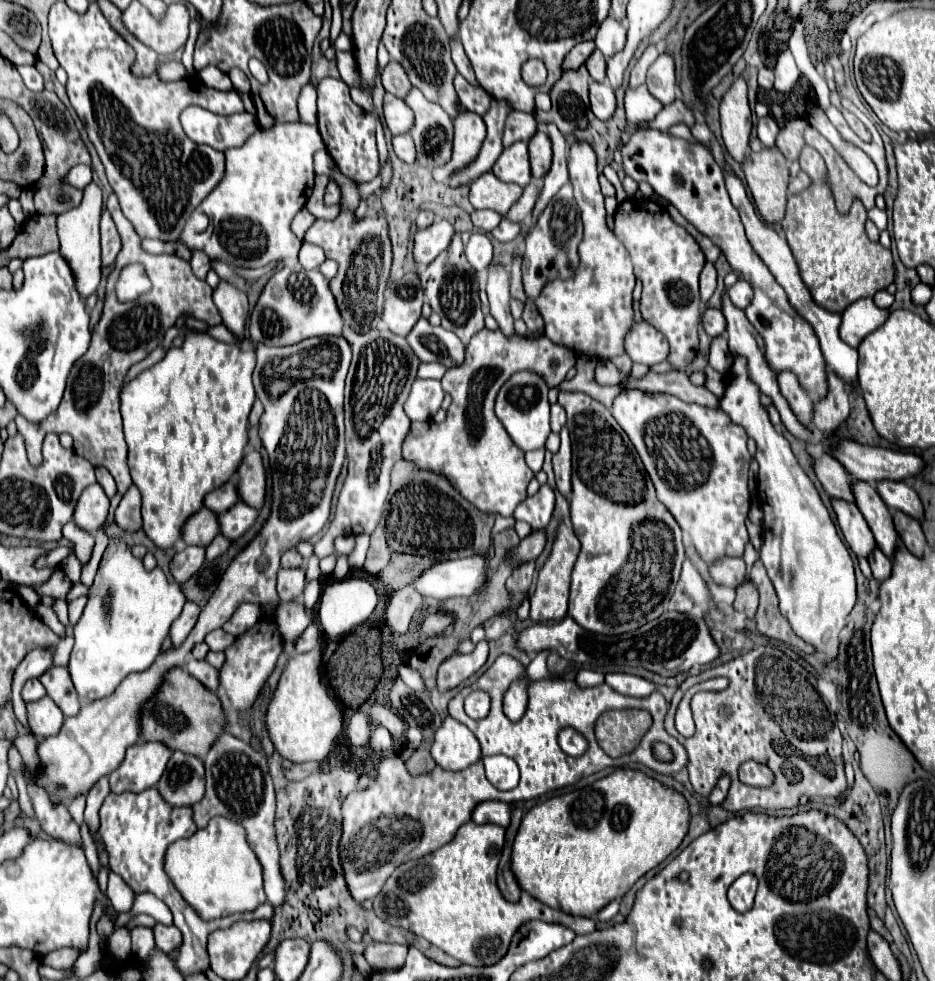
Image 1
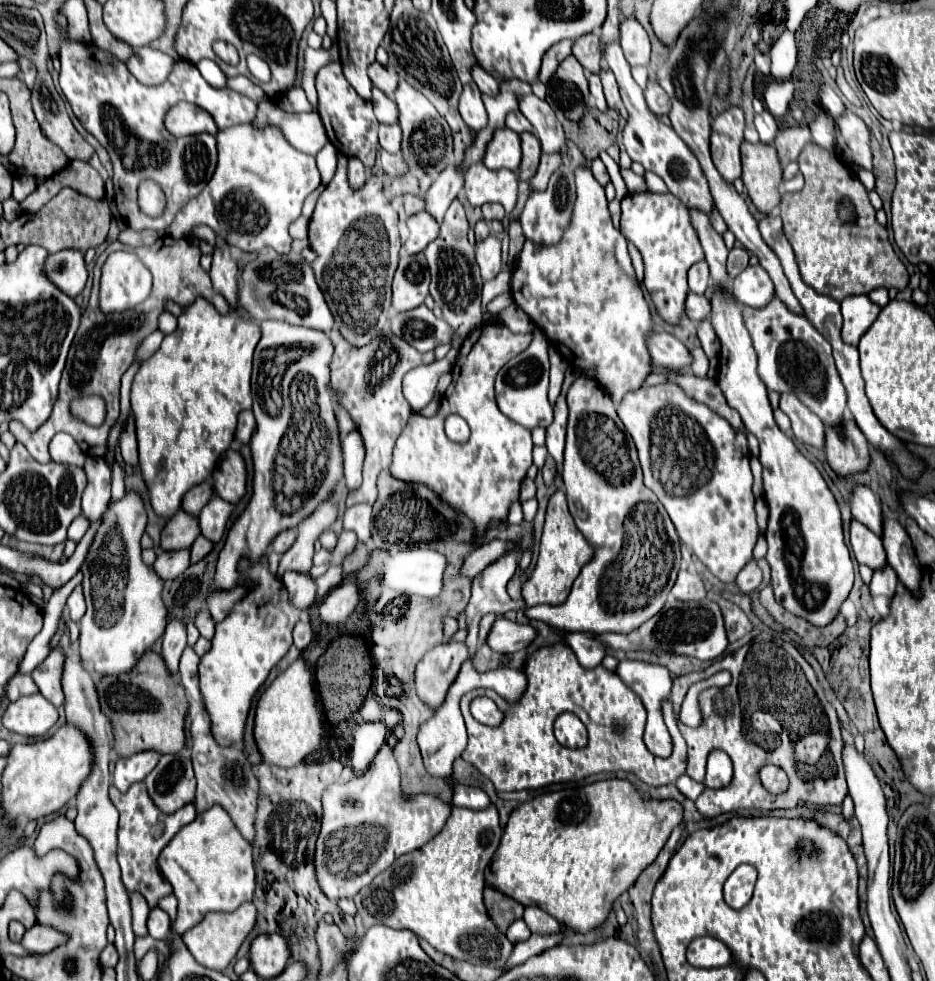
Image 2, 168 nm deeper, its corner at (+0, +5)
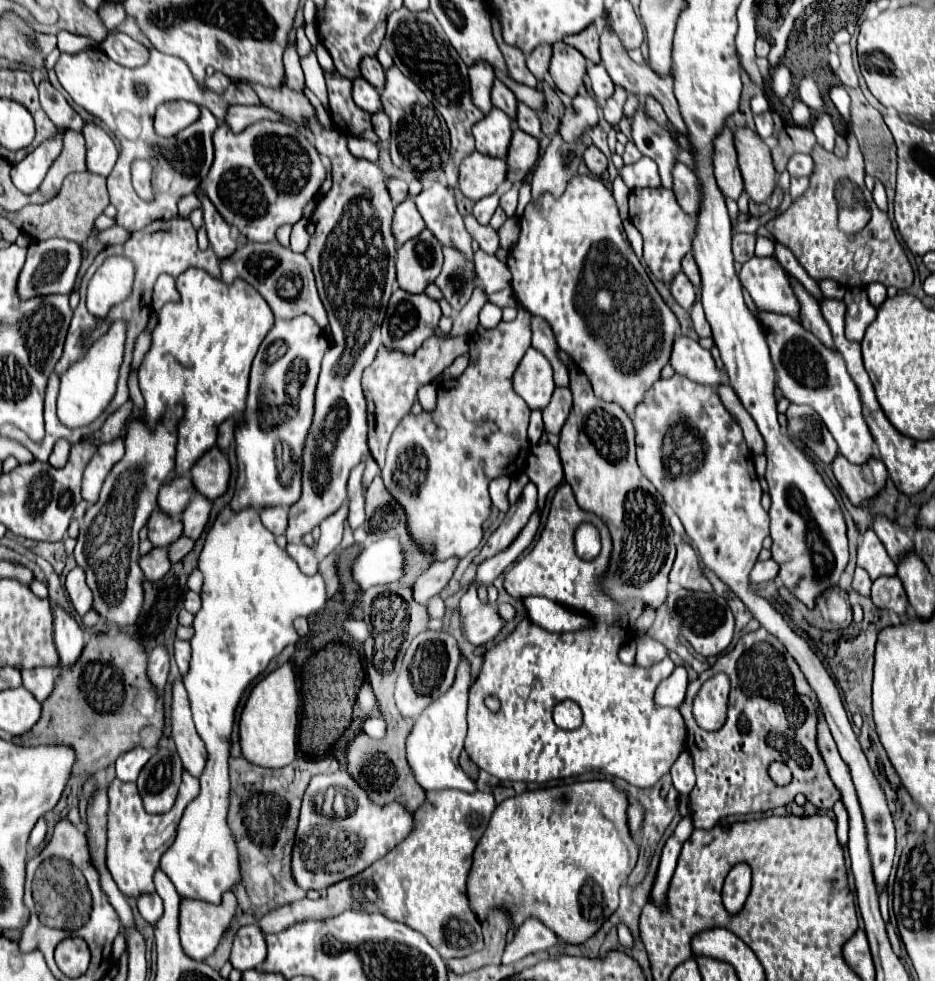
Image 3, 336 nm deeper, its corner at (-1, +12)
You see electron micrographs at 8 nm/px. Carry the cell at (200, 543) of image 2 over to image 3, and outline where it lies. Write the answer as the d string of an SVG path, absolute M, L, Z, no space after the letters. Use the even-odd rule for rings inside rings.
M183 536L181 540L173 542L173 546L169 548L169 560L171 560L173 564L175 564L175 562L179 562L183 556L187 556L187 554L193 550L193 546L195 546L195 540L193 540L193 538Z

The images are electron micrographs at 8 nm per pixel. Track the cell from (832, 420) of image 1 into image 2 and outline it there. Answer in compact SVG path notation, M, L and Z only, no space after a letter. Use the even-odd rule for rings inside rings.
M854 421L844 423L844 439L826 429L826 457L832 471L846 479L856 473L864 473L870 467L870 445Z

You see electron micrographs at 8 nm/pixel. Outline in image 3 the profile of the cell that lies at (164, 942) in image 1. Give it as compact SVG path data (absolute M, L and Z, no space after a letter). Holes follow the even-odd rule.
M147 894L141 896L137 900L137 908L139 914L149 922L149 924L157 924L157 920L163 916L163 900L157 894Z

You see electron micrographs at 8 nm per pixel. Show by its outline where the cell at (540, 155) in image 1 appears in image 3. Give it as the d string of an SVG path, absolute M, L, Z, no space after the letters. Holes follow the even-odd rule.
M515 128L507 156L507 164L509 164L507 180L511 180L513 184L523 182L525 176L535 166L537 158L539 158L539 140Z

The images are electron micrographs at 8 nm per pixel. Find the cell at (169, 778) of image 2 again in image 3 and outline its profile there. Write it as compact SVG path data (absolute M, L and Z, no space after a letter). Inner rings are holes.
M159 748L149 764L141 770L137 780L139 794L145 810L151 814L169 812L177 800L177 792L183 778L183 762L175 750Z

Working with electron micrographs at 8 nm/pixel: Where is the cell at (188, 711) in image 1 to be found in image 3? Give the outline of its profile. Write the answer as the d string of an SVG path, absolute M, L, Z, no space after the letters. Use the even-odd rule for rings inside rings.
M99 634L91 636L89 644L85 646L85 652L81 654L81 660L77 660L73 668L69 668L69 674L65 672L65 668L61 668L61 676L55 682L53 696L49 696L49 700L43 704L41 720L37 722L37 726L33 726L31 734L17 736L15 742L29 746L69 744L77 752L77 764L73 768L73 774L77 774L77 770L97 774L105 770L109 764L113 764L119 758L119 754L125 754L135 746L157 748L159 740L163 738L163 728L165 728L165 702L163 694L157 692L147 678L145 648L125 634L117 634L113 638Z

